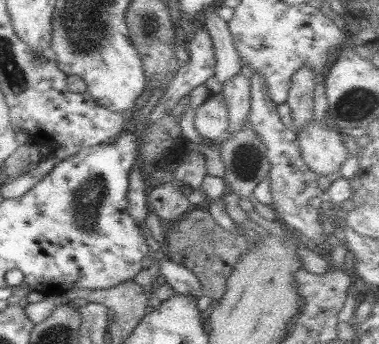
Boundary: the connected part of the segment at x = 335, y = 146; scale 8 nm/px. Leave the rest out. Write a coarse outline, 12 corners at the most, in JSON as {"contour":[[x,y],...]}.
{"contour":[[313,119],[295,132],[303,161],[321,177],[348,158],[342,135]]}

